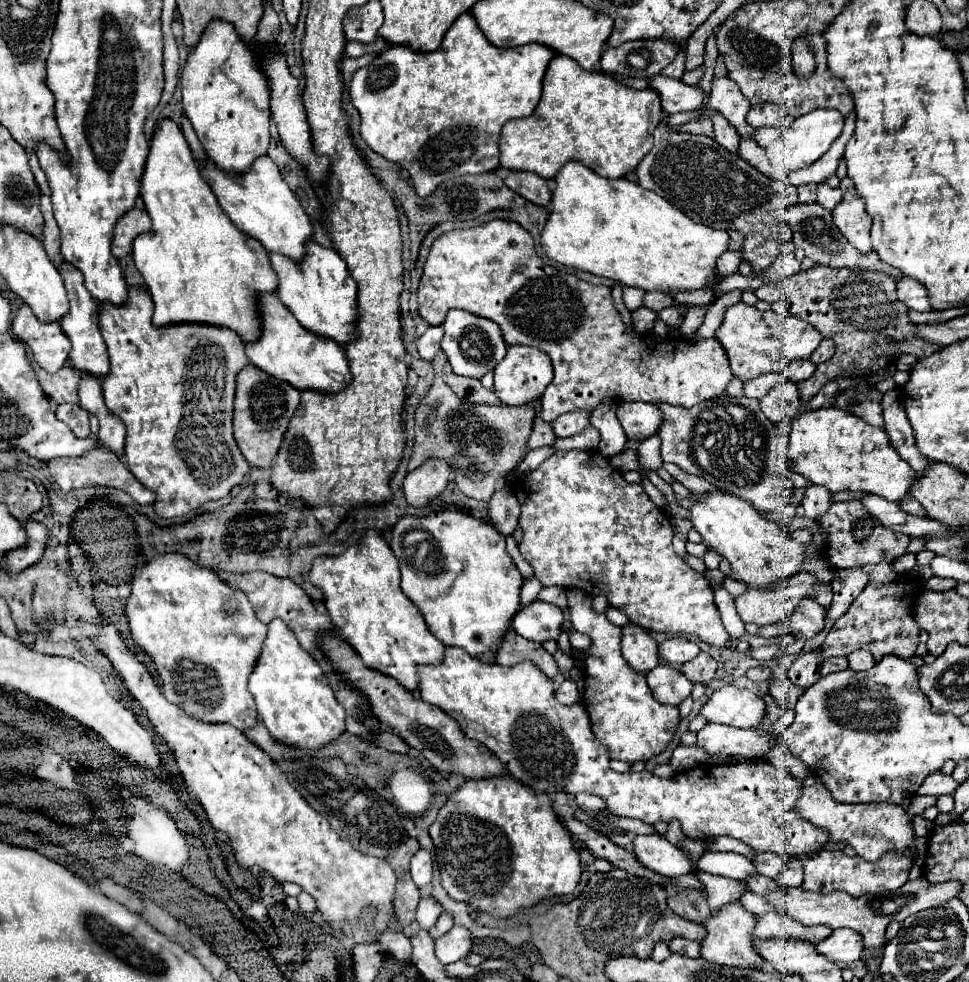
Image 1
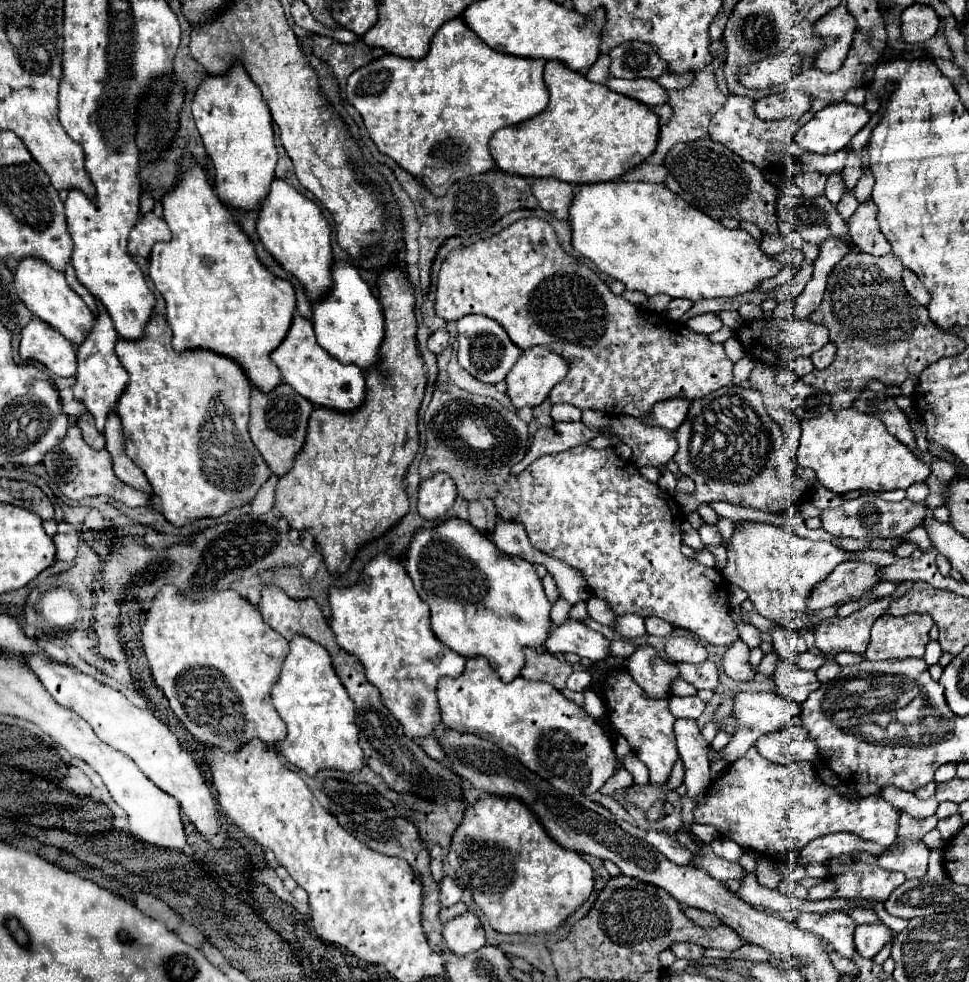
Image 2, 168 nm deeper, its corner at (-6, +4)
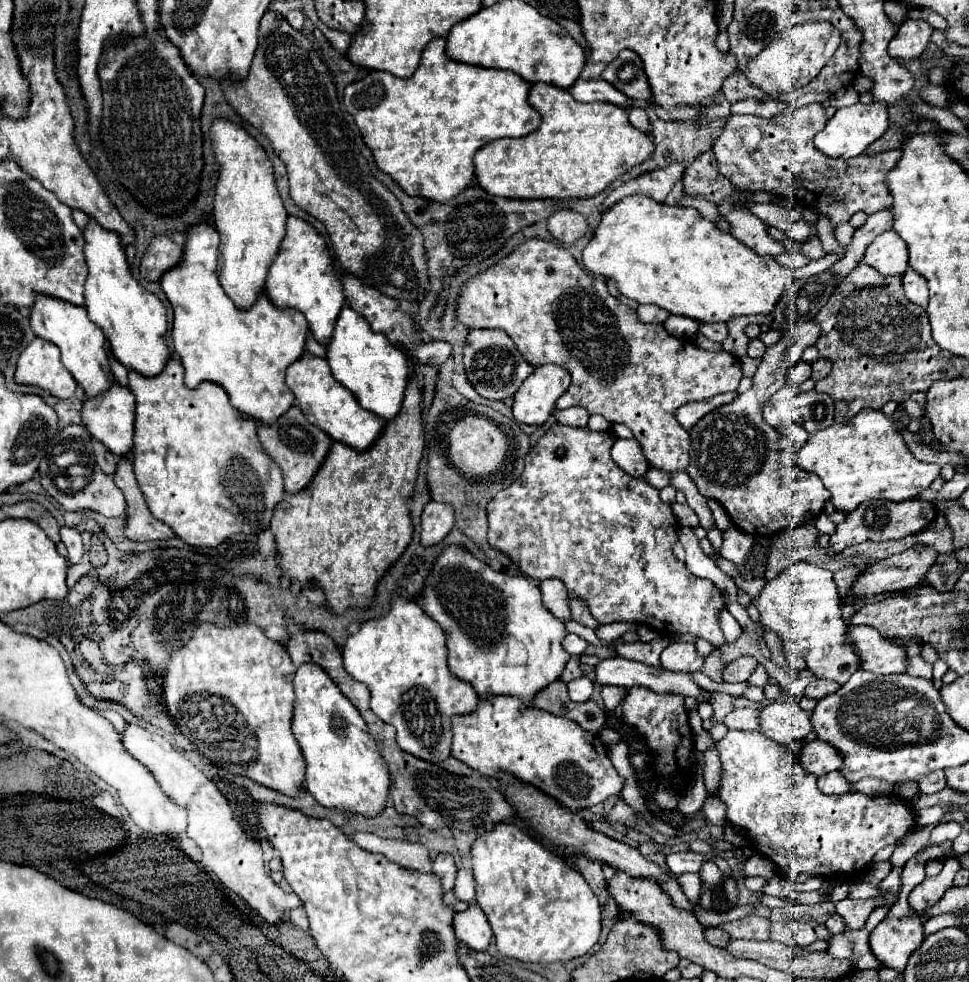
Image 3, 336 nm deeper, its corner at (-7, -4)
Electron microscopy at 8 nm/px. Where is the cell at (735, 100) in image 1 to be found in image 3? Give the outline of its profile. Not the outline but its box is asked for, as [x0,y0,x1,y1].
[714,103,902,229]

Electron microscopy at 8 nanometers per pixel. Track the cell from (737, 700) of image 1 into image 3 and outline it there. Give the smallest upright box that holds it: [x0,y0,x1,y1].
[760,701,812,745]

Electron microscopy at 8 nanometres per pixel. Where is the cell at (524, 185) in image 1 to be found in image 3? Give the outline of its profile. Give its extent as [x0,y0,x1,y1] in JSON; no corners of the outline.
[548,209,588,245]

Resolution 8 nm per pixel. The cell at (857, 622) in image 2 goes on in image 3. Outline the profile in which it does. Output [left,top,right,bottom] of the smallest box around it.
[850,625,906,675]

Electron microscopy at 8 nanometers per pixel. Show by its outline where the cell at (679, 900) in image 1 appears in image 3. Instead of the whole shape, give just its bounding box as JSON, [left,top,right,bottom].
[706,927,730,949]

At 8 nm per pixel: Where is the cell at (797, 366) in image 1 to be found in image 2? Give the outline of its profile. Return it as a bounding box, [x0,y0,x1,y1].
[788,357,815,377]

